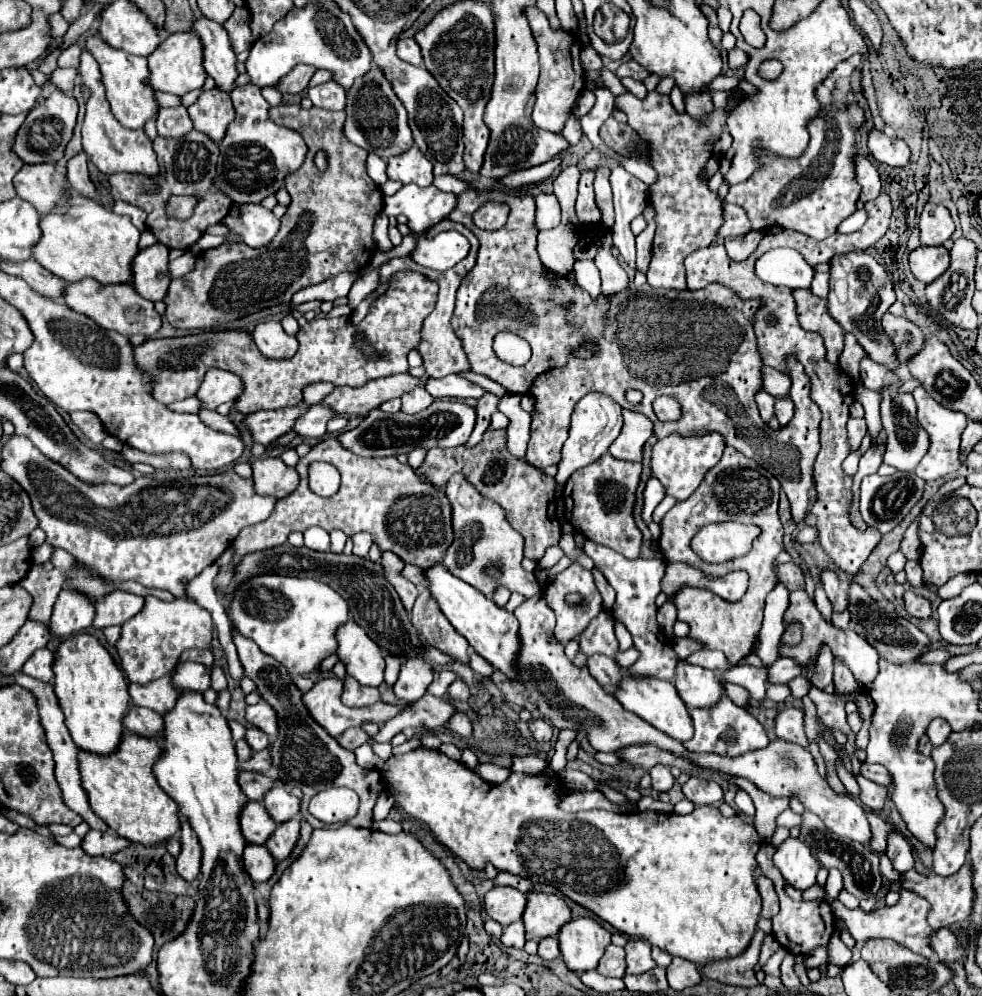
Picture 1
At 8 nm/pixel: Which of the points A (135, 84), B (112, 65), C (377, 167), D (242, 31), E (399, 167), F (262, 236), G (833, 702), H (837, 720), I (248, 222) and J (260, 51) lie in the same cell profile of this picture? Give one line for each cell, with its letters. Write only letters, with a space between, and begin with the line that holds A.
A B
C
D
E
F I
G H
J

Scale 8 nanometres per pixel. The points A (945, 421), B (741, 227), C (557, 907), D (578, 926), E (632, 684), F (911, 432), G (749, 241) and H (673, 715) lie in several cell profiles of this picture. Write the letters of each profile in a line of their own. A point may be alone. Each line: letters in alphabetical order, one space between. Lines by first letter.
A
B
C
D
E H
F
G

